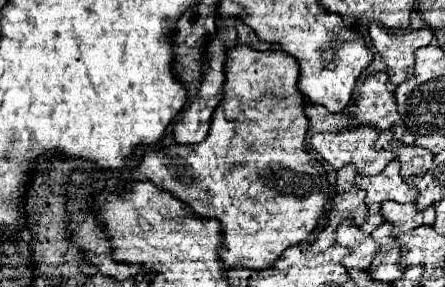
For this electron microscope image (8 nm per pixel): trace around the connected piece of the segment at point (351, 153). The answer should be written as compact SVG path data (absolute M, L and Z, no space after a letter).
M357 127L339 133L317 133L311 137L309 145L333 169L341 169L343 165L353 163L359 175L373 177L381 173L389 161L395 159L391 151L373 149L377 137L377 129Z

